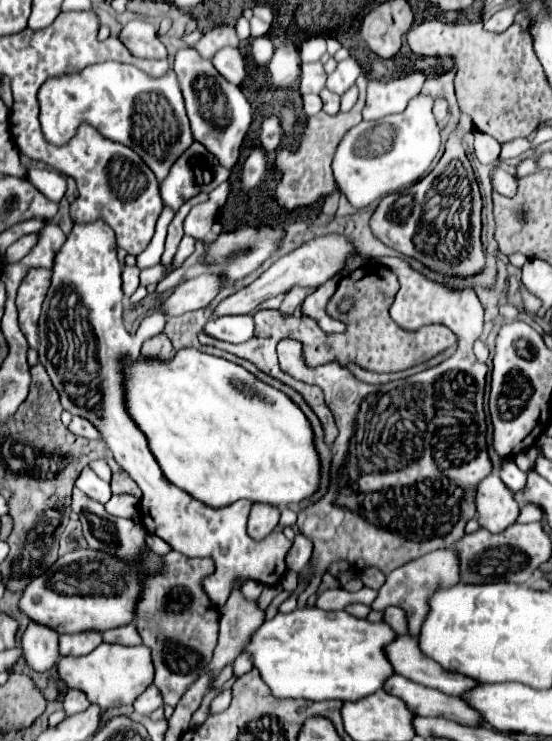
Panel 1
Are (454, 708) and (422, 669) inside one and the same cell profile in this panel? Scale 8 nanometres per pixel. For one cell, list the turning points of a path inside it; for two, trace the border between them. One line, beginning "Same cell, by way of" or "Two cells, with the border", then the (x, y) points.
Two cells, with the border (395, 674), (402, 675), (402, 677), (418, 683), (418, 685), (440, 691), (440, 693), (462, 698)

